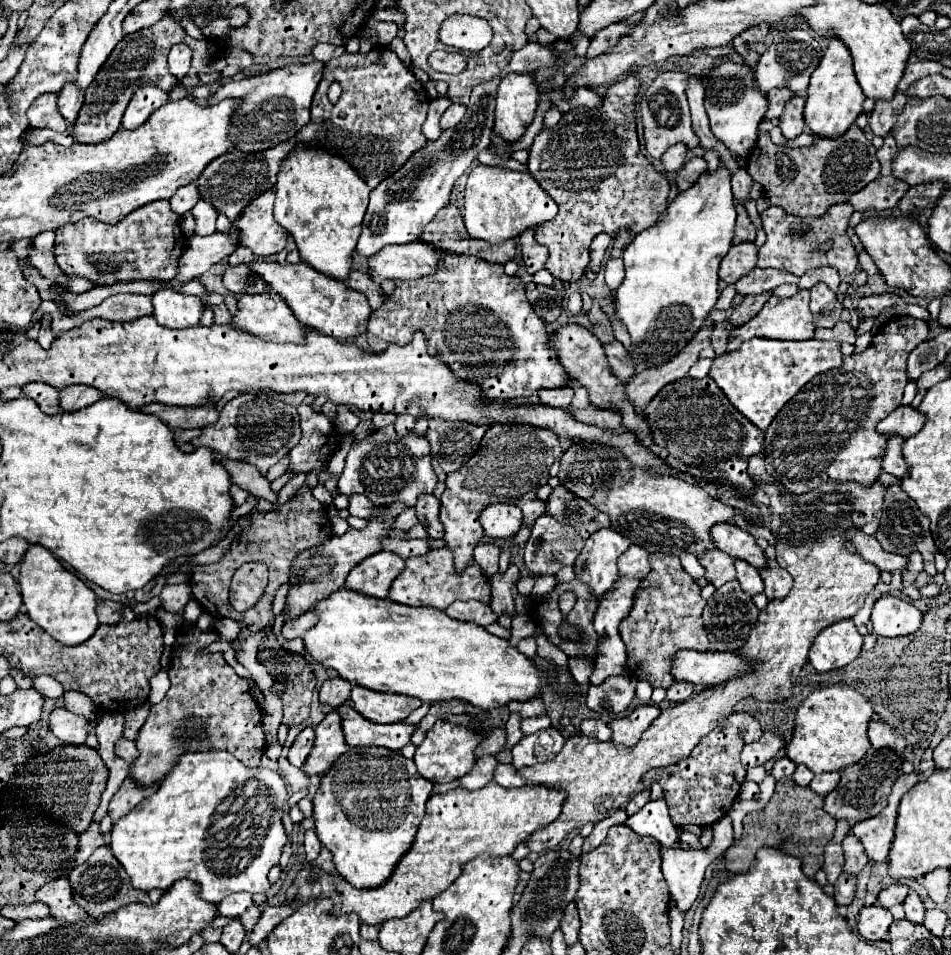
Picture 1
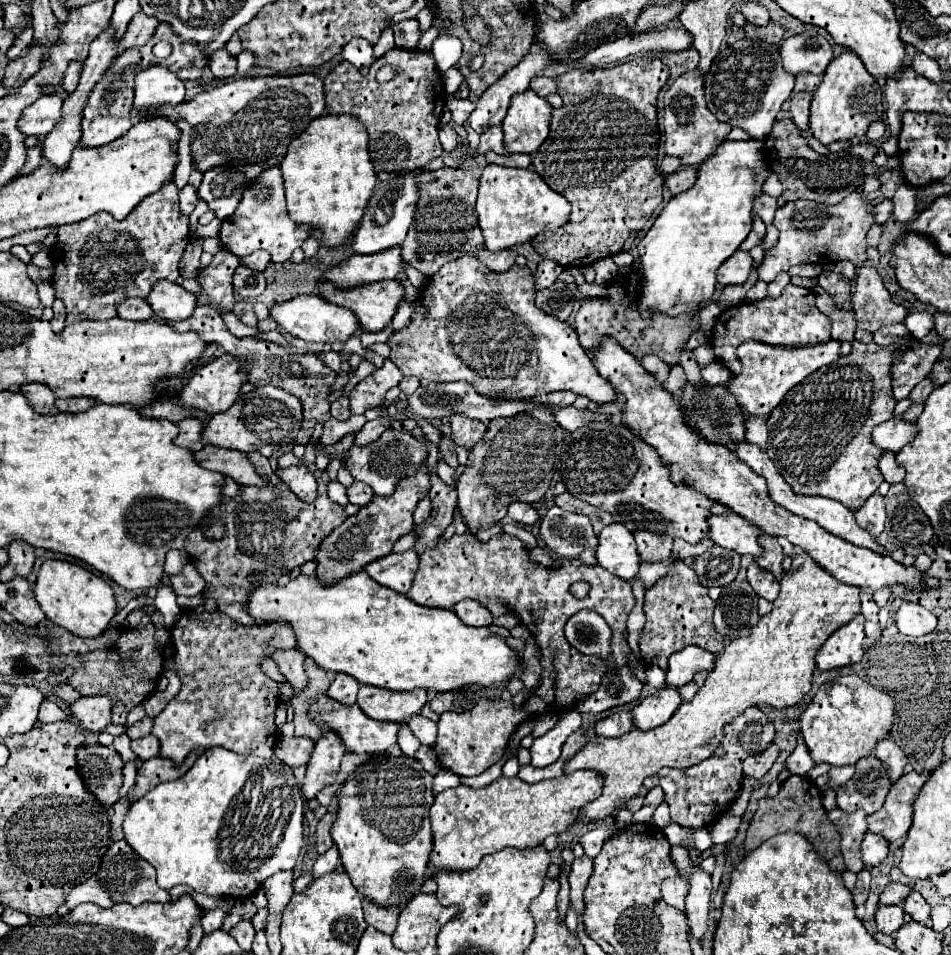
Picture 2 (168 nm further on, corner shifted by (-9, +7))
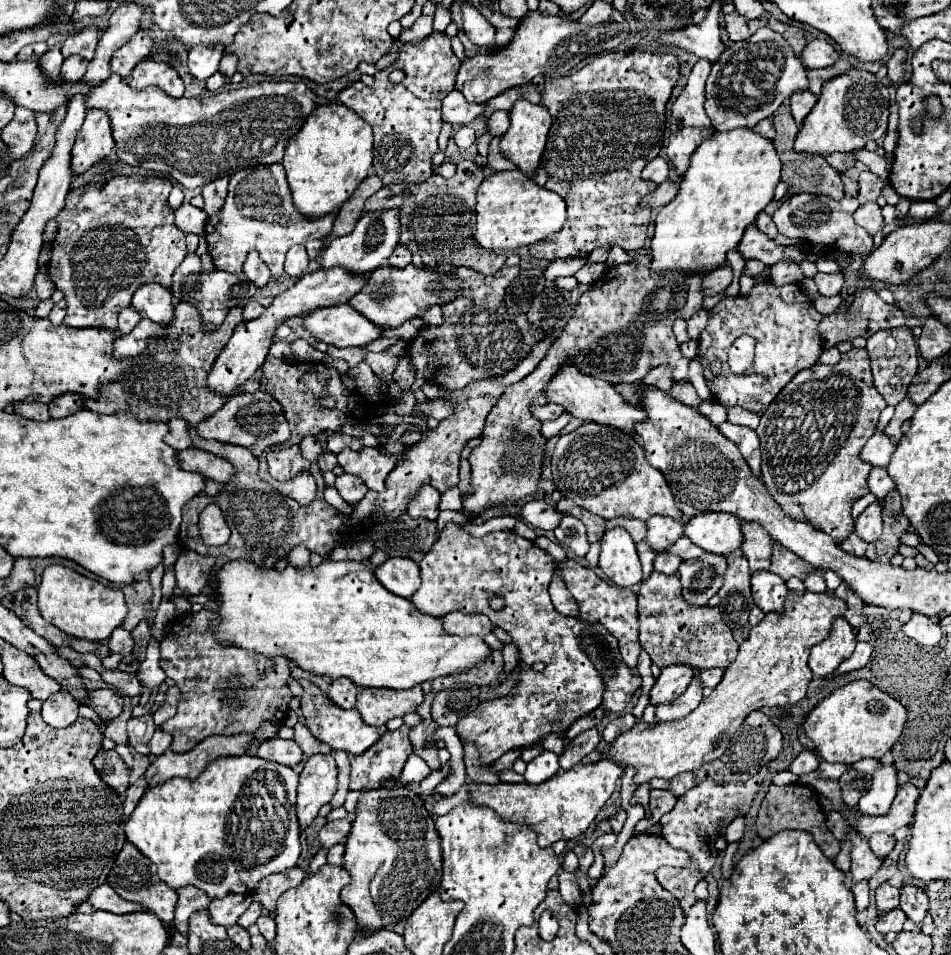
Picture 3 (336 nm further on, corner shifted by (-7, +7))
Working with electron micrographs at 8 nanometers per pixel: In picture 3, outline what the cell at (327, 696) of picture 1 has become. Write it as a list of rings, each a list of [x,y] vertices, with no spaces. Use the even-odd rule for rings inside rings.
[[[339,677],[335,681],[331,681],[329,685],[329,699],[335,701],[335,705],[339,705],[341,709],[353,709],[355,707],[355,695],[361,691],[361,687],[357,687],[353,681],[349,681],[347,677]]]

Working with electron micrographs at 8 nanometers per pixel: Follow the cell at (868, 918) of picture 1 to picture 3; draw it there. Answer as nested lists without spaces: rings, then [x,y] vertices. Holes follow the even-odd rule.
[[[895,909],[895,911],[889,911],[889,913],[881,913],[877,923],[875,923],[875,929],[881,933],[881,935],[887,935],[887,933],[899,933],[903,929],[903,923],[905,923],[905,913],[901,909]]]

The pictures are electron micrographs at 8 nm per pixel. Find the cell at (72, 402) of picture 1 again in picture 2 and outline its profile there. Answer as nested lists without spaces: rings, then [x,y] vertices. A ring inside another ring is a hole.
[[[77,397],[77,399],[57,399],[55,401],[55,407],[63,413],[81,413],[81,411],[87,411],[95,405],[95,401],[87,399],[87,397]]]

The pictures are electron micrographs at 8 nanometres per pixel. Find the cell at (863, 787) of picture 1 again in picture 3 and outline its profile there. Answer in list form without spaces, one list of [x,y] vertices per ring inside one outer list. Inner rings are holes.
[[[845,771],[839,777],[839,785],[841,785],[841,793],[843,793],[843,801],[849,807],[855,807],[857,801],[865,795],[865,791],[871,785],[871,775],[865,773],[857,773],[857,771]]]

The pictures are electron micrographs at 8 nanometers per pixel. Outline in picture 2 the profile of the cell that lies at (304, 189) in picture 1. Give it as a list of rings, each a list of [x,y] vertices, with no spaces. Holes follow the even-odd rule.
[[[331,115],[311,121],[311,125],[291,141],[281,173],[285,179],[287,211],[295,223],[305,223],[323,233],[323,245],[335,247],[359,227],[367,201],[373,195],[377,175],[369,159],[369,135],[353,115]]]

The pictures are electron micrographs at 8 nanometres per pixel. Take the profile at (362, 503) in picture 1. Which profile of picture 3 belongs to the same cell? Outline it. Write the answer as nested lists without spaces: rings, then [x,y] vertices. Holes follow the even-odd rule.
[[[343,473],[341,477],[337,477],[335,489],[351,505],[357,505],[367,493],[367,487],[363,485],[363,481],[357,475],[349,475],[349,473]]]

